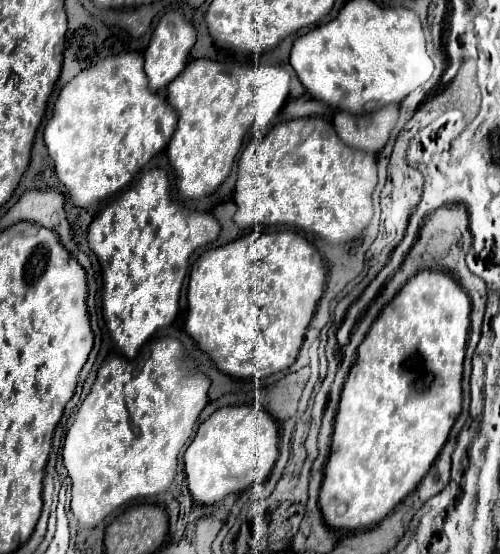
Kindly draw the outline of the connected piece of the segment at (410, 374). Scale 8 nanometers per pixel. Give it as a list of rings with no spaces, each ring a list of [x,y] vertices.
[[[423,270],[409,278],[389,304],[389,310],[385,306],[373,322],[361,342],[357,360],[349,370],[335,416],[331,450],[319,492],[319,508],[329,528],[359,532],[379,524],[407,498],[409,492],[415,490],[431,468],[461,412],[461,378],[469,314],[469,296],[461,290],[453,276],[441,270]]]

